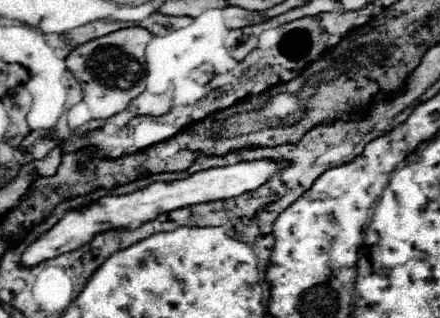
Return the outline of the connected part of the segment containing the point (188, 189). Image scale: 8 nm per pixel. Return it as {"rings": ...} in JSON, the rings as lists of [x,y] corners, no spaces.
{"rings":[[[256,159],[256,161],[242,161],[234,163],[230,167],[212,167],[206,171],[198,171],[186,179],[180,181],[162,181],[162,183],[152,183],[144,189],[132,191],[128,195],[108,195],[102,197],[88,207],[82,207],[78,211],[68,211],[50,231],[40,235],[34,243],[26,247],[22,253],[22,265],[24,267],[34,267],[42,261],[48,261],[52,257],[58,257],[62,253],[80,249],[86,245],[94,235],[108,231],[108,229],[126,229],[126,227],[140,227],[142,223],[148,223],[156,219],[162,213],[180,209],[180,207],[190,207],[196,203],[206,203],[206,201],[218,201],[218,199],[230,199],[238,197],[242,193],[254,191],[260,185],[264,185],[276,171],[284,169],[288,161],[274,161],[274,159]]]}

